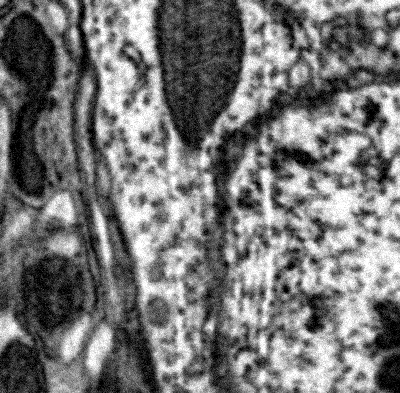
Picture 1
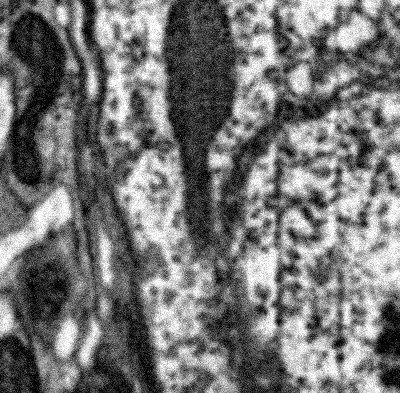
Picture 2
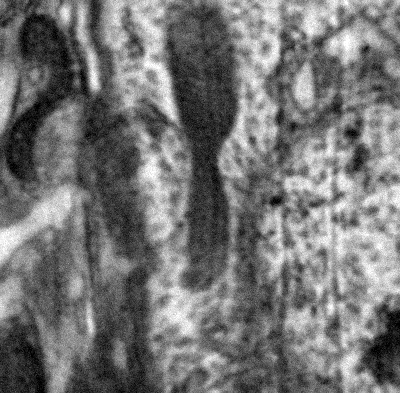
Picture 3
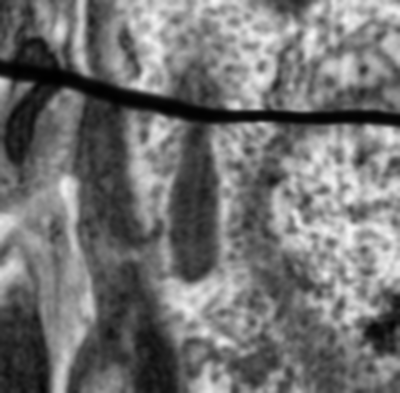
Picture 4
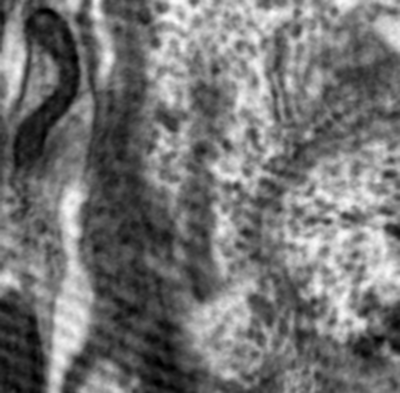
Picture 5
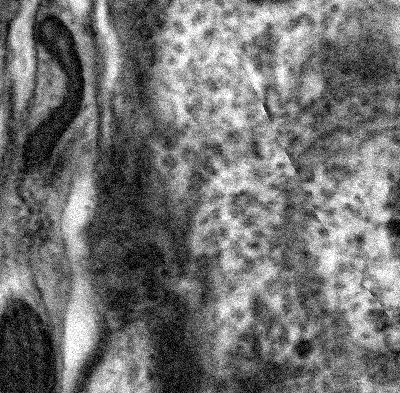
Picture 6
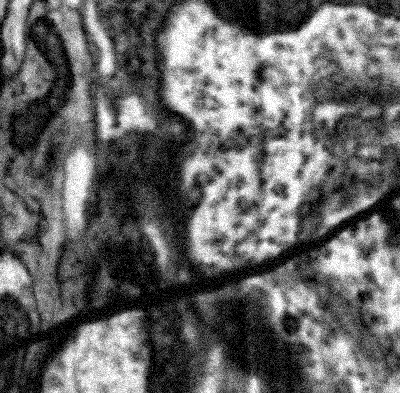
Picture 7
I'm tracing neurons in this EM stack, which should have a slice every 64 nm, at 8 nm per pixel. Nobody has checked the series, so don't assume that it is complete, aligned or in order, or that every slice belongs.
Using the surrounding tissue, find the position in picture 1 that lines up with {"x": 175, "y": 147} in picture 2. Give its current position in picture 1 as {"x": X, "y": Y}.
{"x": 173, "y": 138}

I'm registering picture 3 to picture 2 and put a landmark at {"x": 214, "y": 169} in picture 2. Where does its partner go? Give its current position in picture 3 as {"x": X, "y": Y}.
{"x": 223, "y": 176}

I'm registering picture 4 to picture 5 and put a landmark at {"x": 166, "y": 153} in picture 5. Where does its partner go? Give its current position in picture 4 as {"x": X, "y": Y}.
{"x": 162, "y": 140}

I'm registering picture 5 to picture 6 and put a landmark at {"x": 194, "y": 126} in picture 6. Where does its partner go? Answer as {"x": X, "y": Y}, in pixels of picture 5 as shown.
{"x": 200, "y": 109}

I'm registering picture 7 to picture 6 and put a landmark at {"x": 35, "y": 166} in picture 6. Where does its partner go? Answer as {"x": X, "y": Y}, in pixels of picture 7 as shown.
{"x": 23, "y": 154}

